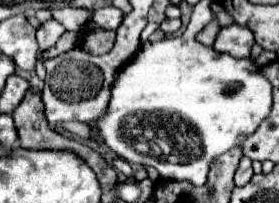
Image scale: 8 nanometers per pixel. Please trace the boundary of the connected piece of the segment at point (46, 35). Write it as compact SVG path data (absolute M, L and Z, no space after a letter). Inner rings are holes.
M54 18L49 19L45 23L41 24L36 31L36 39L40 51L48 50L54 46L54 38L52 38L52 32L50 29L50 23L56 23Z

